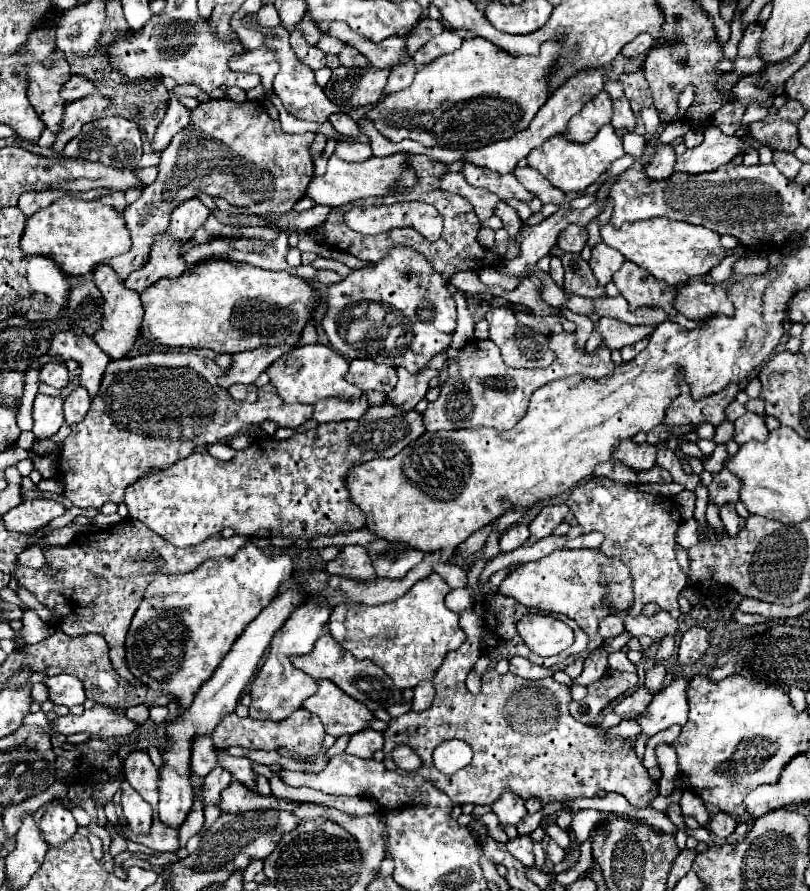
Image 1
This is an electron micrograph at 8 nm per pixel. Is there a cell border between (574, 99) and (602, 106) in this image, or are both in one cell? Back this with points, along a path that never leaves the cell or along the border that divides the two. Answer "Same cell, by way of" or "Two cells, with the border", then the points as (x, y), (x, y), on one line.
Two cells, with the border (564, 133), (569, 120), (581, 111), (583, 104), (586, 104), (590, 99), (594, 99), (604, 89)

